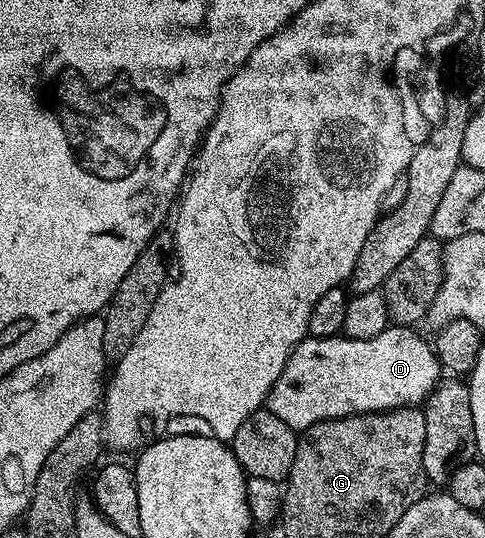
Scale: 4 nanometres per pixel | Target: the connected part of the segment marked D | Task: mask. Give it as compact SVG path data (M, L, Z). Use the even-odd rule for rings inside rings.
M391 324L380 335L365 341L345 335L337 337L306 336L292 351L280 379L266 396L265 408L276 419L284 419L295 431L305 431L321 421L351 417L357 413L383 413L385 409L418 407L434 392L444 370L438 363L431 342L418 334L414 327Z

